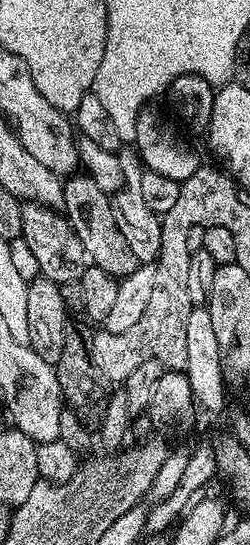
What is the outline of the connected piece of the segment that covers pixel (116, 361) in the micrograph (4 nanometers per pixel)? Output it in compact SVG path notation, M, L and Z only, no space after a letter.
M165 231L165 242L155 260L155 289L143 317L127 329L127 333L111 333L104 329L91 339L93 364L103 373L110 384L121 385L136 368L148 359L159 359L171 371L184 371L187 365L187 317L191 317L194 303L187 293L187 265L189 251L169 251L169 243L177 247L181 235L169 235Z

